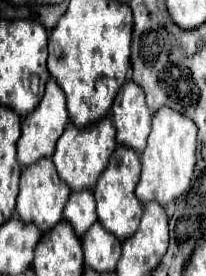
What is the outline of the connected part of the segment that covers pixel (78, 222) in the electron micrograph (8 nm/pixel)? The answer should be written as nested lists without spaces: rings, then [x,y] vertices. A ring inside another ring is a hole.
[[[74,191],[64,207],[64,221],[68,221],[76,235],[84,235],[88,227],[92,227],[98,217],[96,217],[96,203],[92,191]]]

